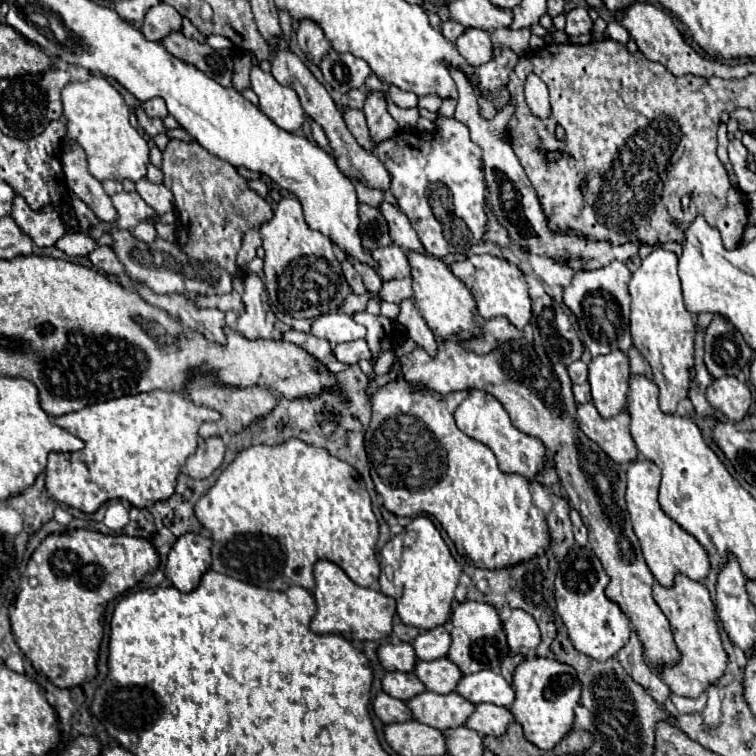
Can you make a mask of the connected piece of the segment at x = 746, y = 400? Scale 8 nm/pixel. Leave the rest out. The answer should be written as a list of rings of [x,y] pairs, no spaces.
[[[718,378],[706,390],[706,398],[712,408],[722,412],[728,420],[740,422],[752,406],[752,396],[746,384],[736,378]]]

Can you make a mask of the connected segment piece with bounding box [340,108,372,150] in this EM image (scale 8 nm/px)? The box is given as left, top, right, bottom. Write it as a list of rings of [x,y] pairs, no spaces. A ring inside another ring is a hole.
[[[340,108],[340,110],[342,110],[342,116],[344,116],[344,122],[346,122],[350,134],[356,138],[356,142],[358,142],[362,148],[372,150],[370,132],[368,132],[368,126],[366,126],[364,112],[362,112],[362,110],[354,110],[354,108]]]

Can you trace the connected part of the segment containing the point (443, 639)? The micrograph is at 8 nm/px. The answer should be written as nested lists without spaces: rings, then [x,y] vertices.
[[[436,626],[432,630],[424,630],[412,642],[418,660],[438,660],[444,658],[450,648],[450,634],[446,634],[444,626]]]

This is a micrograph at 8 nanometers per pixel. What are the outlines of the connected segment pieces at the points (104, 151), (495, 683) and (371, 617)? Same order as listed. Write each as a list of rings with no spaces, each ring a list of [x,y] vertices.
[[[90,76],[86,82],[70,82],[62,90],[64,116],[68,126],[68,136],[76,140],[88,156],[88,168],[94,178],[132,180],[138,182],[146,178],[146,168],[150,164],[150,148],[136,128],[128,122],[128,106],[124,104],[120,92],[100,76]]]
[[[480,670],[476,674],[462,676],[462,680],[456,686],[456,692],[472,704],[488,702],[508,708],[514,702],[512,686],[492,670]]]
[[[320,560],[314,566],[316,588],[312,590],[316,598],[316,614],[310,622],[310,628],[318,634],[338,634],[346,640],[376,640],[382,642],[392,632],[392,618],[396,614],[396,604],[390,596],[376,592],[372,588],[362,588],[354,584],[346,572],[334,562]]]

